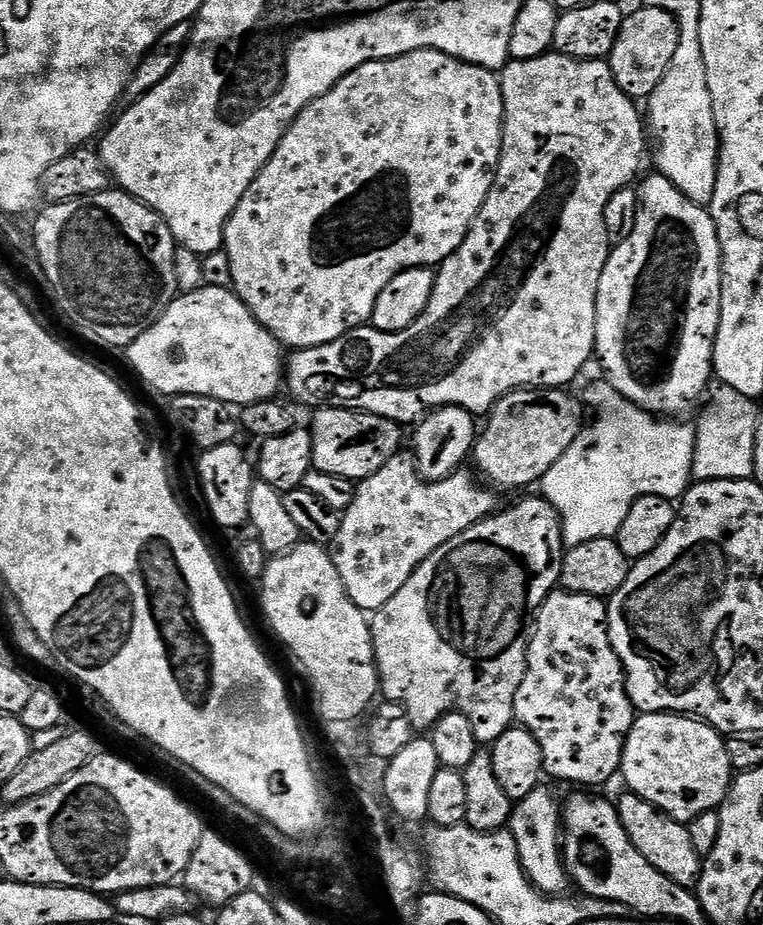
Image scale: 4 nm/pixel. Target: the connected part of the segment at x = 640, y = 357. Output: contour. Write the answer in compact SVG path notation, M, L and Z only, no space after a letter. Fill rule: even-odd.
M659 174L645 175L639 181L636 188L638 198L638 218L634 221L634 230L626 242L615 245L609 251L608 261L602 270L602 282L598 282L598 302L596 303L596 351L595 359L600 359L604 367L603 375L614 386L618 394L622 394L630 402L636 404L648 413L659 418L680 418L683 412L688 412L696 404L696 399L707 393L709 383L713 379L714 369L712 355L714 354L714 342L718 334L718 322L722 310L722 278L724 277L724 265L720 254L720 239L716 233L716 223L712 221L712 213L707 207L690 202L670 178Z

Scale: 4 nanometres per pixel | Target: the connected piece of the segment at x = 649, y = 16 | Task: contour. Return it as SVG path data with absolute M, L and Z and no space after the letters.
M645 6L638 8L637 12L629 11L625 15L622 26L618 30L618 38L606 59L621 90L628 96L631 96L633 100L644 102L654 94L654 90L658 90L658 82L662 82L671 60L674 59L674 50L678 50L680 27L675 16L666 10L647 8Z

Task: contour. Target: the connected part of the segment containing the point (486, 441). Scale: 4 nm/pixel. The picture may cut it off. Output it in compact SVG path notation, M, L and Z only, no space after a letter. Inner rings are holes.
M518 388L492 407L488 425L483 425L474 445L479 475L489 485L497 489L535 485L566 453L586 424L581 401L570 393L562 388Z

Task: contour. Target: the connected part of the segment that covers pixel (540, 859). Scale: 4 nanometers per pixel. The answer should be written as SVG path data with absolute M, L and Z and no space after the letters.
M547 786L534 789L526 798L515 801L507 831L514 838L520 865L528 881L546 896L559 896L570 888L562 851L562 800Z

